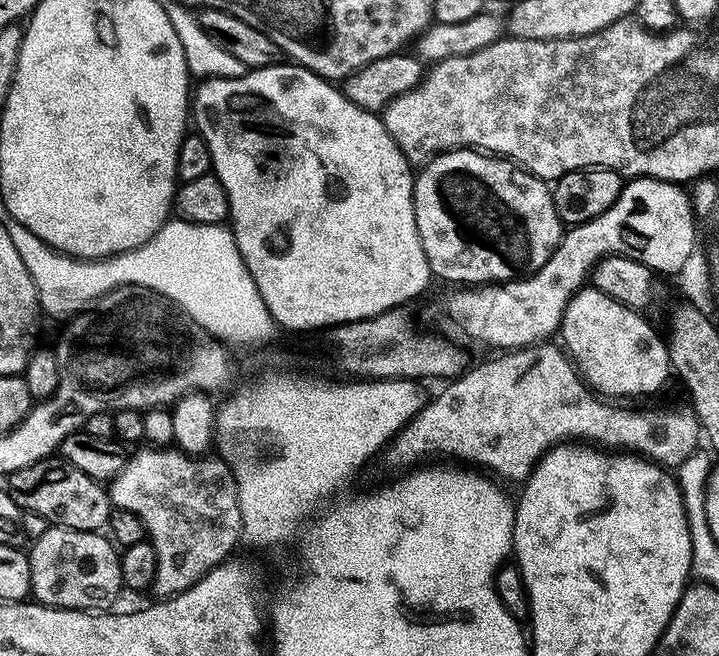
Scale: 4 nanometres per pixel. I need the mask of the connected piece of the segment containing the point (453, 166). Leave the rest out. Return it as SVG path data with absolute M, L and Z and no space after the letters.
M474 148L441 152L415 173L412 201L418 234L433 277L453 280L456 286L483 286L531 276L554 254L562 225L554 210L551 187L519 164Z

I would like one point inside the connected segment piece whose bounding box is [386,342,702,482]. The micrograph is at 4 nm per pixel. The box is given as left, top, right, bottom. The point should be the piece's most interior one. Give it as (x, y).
(502, 416)

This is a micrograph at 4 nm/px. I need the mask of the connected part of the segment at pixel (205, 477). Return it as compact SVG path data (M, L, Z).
M144 446L141 452L132 452L129 455L127 462L124 464L124 468L110 481L110 495L112 503L117 509L122 511L129 511L130 514L137 515L141 519L141 522L145 526L147 532L147 539L154 546L154 550L158 554L158 570L156 571L156 577L151 586L153 593L160 598L167 598L170 596L177 596L179 592L185 592L190 586L194 586L204 575L210 570L214 570L219 564L225 563L233 555L232 552L236 548L236 543L241 543L242 529L240 526L240 503L238 502L238 490L236 489L236 483L234 482L234 474L228 468L228 463L221 460L219 455L205 454L199 458L195 456L188 456L184 452L181 452L179 448L175 446L169 446L166 448L158 448L155 446Z

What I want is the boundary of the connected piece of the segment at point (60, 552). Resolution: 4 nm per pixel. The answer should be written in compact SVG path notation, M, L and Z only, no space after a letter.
M50 526L46 534L35 537L31 544L28 552L31 595L39 603L50 608L108 610L122 593L124 579L120 569L120 552L107 535Z

